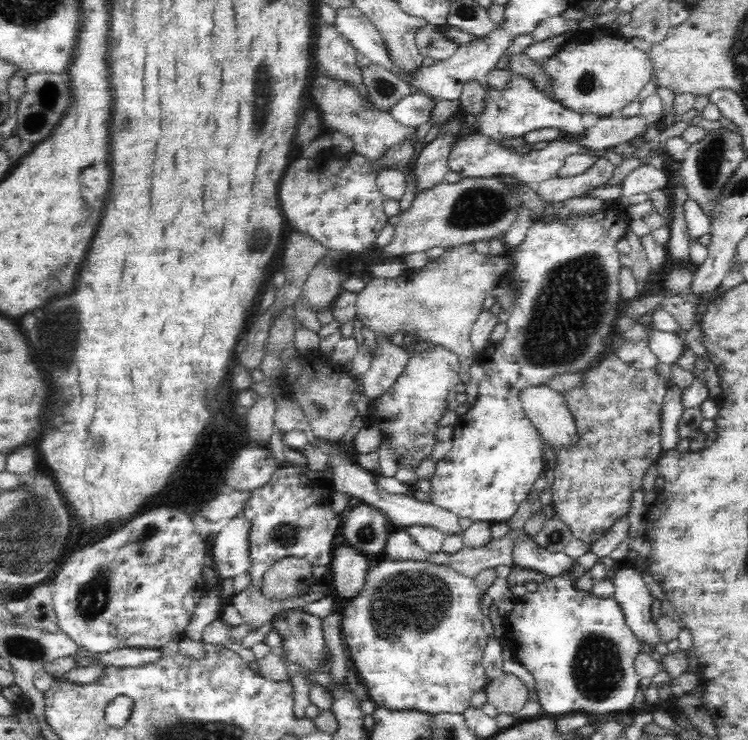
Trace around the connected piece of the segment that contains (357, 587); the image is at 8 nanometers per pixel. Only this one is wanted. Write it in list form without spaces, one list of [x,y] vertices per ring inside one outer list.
[[[343,545],[333,550],[329,568],[333,574],[334,596],[347,601],[361,591],[370,565],[358,550]]]

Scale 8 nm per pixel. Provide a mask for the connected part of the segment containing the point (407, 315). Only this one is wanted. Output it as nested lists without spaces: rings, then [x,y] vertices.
[[[473,243],[450,247],[438,258],[431,259],[423,268],[404,270],[398,278],[373,277],[365,290],[357,294],[356,316],[368,329],[373,330],[376,334],[380,333],[384,337],[390,337],[391,334],[400,331],[414,332],[417,341],[430,341],[434,345],[439,344],[446,347],[458,357],[459,376],[461,382],[466,385],[470,380],[470,366],[477,361],[476,350],[472,347],[470,340],[471,328],[481,313],[488,295],[508,273],[510,265],[506,266],[506,262],[508,262],[508,256],[506,260],[504,256],[502,258],[491,258],[489,253],[480,254],[475,250]]]

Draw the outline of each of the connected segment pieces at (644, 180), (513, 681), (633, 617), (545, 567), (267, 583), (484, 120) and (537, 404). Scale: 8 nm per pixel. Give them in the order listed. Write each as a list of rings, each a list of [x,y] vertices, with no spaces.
[[[640,165],[632,169],[622,182],[621,196],[629,198],[633,194],[646,192],[652,189],[666,189],[669,184],[669,177],[665,168],[654,168],[650,165]]]
[[[502,673],[484,688],[487,701],[496,707],[499,714],[518,715],[529,700],[527,686],[511,674]]]
[[[620,566],[613,576],[614,597],[621,604],[631,632],[648,648],[662,644],[657,625],[652,620],[653,597],[642,580],[642,570]]]
[[[524,531],[514,538],[512,559],[516,567],[542,572],[542,574],[556,576],[571,571],[574,561],[564,551],[551,552],[539,547],[533,537],[527,536]]]
[[[287,557],[266,570],[262,594],[269,599],[284,600],[302,594],[309,586],[320,583],[312,576],[312,566],[304,558]]]
[[[511,71],[510,80],[504,84],[502,90],[492,86],[484,89],[484,108],[474,116],[474,128],[480,135],[498,144],[504,140],[522,138],[527,132],[542,128],[557,128],[573,136],[582,136],[585,131],[580,114],[550,99],[546,92],[535,87],[535,83],[528,76]]]
[[[548,384],[528,385],[519,390],[519,399],[543,442],[552,448],[575,442],[575,424],[559,389]]]

